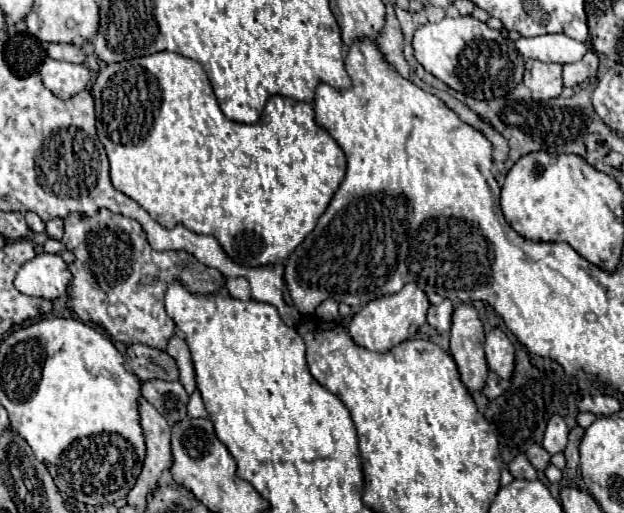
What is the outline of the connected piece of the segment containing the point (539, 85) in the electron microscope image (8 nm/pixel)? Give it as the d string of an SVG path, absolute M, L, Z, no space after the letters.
M527 61L525 63L525 75L523 75L525 87L531 89L535 101L557 97L563 89L562 65L559 63L543 63L543 61Z

